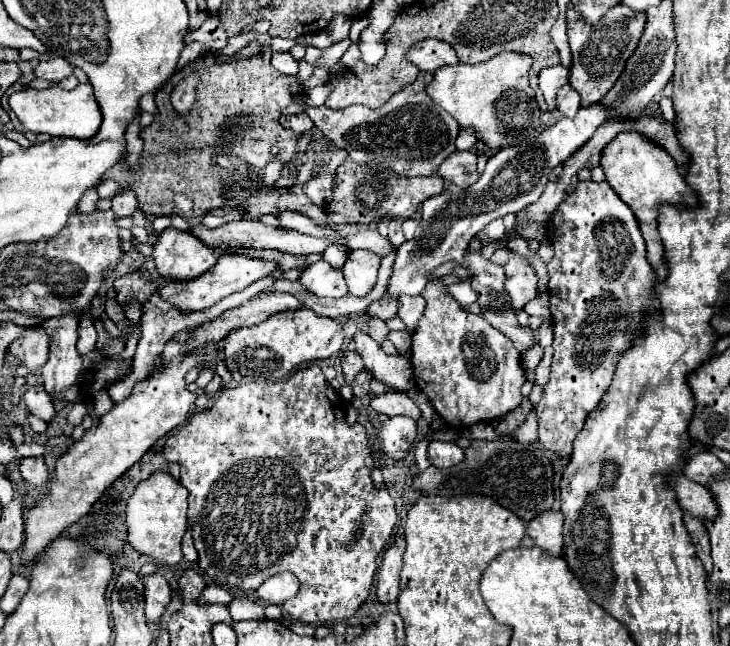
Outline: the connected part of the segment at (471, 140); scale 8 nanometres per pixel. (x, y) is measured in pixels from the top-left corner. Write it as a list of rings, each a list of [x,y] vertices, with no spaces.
[[[462,129],[456,139],[456,149],[472,149],[476,145],[474,129]]]

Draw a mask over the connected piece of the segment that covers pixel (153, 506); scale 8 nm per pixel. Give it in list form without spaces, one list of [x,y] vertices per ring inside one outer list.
[[[152,473],[144,479],[132,493],[126,505],[126,527],[130,545],[144,555],[154,557],[160,563],[176,565],[182,559],[180,539],[186,531],[186,511],[188,511],[188,491],[170,473]]]

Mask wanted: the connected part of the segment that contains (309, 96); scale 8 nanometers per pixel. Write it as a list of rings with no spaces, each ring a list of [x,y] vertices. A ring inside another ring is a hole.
[[[326,83],[326,85],[322,85],[322,87],[310,89],[310,91],[306,93],[306,105],[322,105],[322,103],[326,101],[328,93],[330,93],[330,83]]]

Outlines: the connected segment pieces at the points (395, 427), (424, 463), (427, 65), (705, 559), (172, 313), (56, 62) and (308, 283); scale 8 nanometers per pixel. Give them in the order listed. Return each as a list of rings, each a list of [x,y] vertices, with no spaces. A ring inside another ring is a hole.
[[[392,417],[382,423],[378,433],[382,441],[382,451],[394,461],[402,461],[408,455],[408,449],[416,441],[416,435],[418,427],[416,421],[412,421],[410,417]]]
[[[422,439],[422,441],[416,443],[416,449],[414,449],[414,457],[416,457],[416,463],[418,463],[420,471],[424,471],[430,465],[428,455],[426,455],[428,453],[428,445],[430,445],[430,439]]]
[[[426,39],[426,41],[412,45],[412,49],[408,51],[408,61],[414,67],[418,67],[418,71],[434,73],[436,69],[444,65],[456,65],[458,57],[456,57],[456,51],[444,41]]]
[[[684,513],[684,525],[688,529],[688,533],[692,535],[692,543],[696,547],[696,555],[700,557],[700,561],[704,563],[704,569],[708,573],[712,573],[712,557],[710,557],[710,541],[708,541],[708,531],[702,523],[702,519],[692,517],[690,513]]]
[[[266,277],[266,279],[260,279],[260,281],[256,281],[256,283],[252,283],[250,287],[246,287],[244,291],[240,291],[240,293],[234,293],[234,295],[230,295],[230,297],[224,297],[222,301],[218,301],[214,307],[210,307],[210,309],[204,309],[204,311],[200,311],[200,313],[180,313],[180,311],[176,311],[176,309],[172,309],[172,305],[168,305],[168,301],[164,301],[162,297],[156,297],[156,295],[152,295],[144,305],[142,305],[142,337],[140,337],[140,341],[138,341],[138,347],[136,347],[136,355],[134,355],[134,359],[132,359],[132,365],[134,365],[134,369],[132,369],[132,373],[126,377],[126,379],[122,379],[122,381],[118,381],[118,383],[114,383],[112,387],[110,387],[110,397],[112,397],[112,401],[124,401],[130,393],[132,393],[132,389],[134,389],[134,385],[138,383],[138,381],[144,381],[144,377],[148,377],[150,375],[150,363],[162,353],[162,349],[164,349],[164,345],[166,345],[166,341],[170,341],[178,331],[186,331],[186,329],[194,329],[196,325],[202,325],[202,323],[208,323],[208,321],[212,321],[212,319],[216,319],[220,313],[224,313],[226,309],[232,309],[232,307],[238,307],[238,305],[242,305],[242,303],[246,303],[248,299],[252,299],[252,297],[256,297],[260,291],[268,291],[272,285],[274,285],[274,277]]]
[[[52,57],[48,61],[40,61],[40,65],[34,69],[36,77],[40,79],[46,79],[46,81],[52,81],[52,83],[58,83],[60,79],[72,75],[72,65],[62,59],[62,57]]]
[[[326,261],[312,263],[302,273],[302,285],[318,295],[318,297],[344,297],[348,295],[348,285],[344,281],[344,273],[340,269],[334,269]]]

